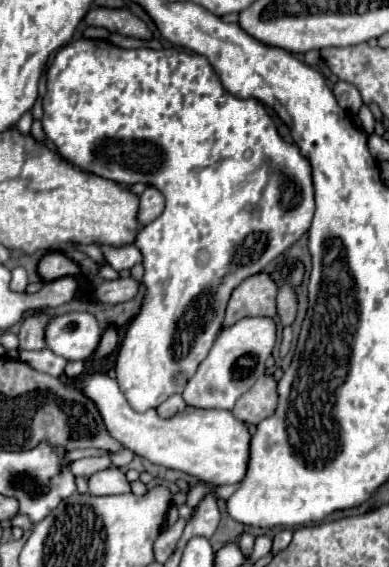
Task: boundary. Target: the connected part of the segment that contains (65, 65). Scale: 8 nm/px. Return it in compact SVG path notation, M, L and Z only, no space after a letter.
M75 40L63 46L55 58L53 64L47 72L47 94L43 98L43 130L47 138L55 144L59 154L71 162L73 166L81 166L83 172L97 174L101 178L113 180L121 186L131 186L131 184L145 184L145 186L155 186L163 196L165 196L165 210L159 218L155 218L151 224L147 224L141 232L135 236L135 246L143 254L143 286L145 286L145 298L141 302L139 312L131 320L125 338L119 346L117 362L115 362L115 374L121 392L129 400L129 404L137 412L145 412L149 408L157 408L163 400L167 400L173 394L181 394L187 380L195 374L199 362L207 356L211 350L211 344L217 336L217 332L223 326L223 316L227 302L231 298L231 292L249 276L261 272L267 268L279 254L283 254L291 244L295 244L311 226L313 220L313 182L311 182L311 166L309 162L299 154L297 146L287 144L279 134L269 116L255 116L255 100L253 98L237 98L229 94L221 82L211 64L207 62L205 56L199 54L187 54L179 52L175 48L165 48L165 50L151 50L151 48L135 48L135 50L123 50L107 40Z

